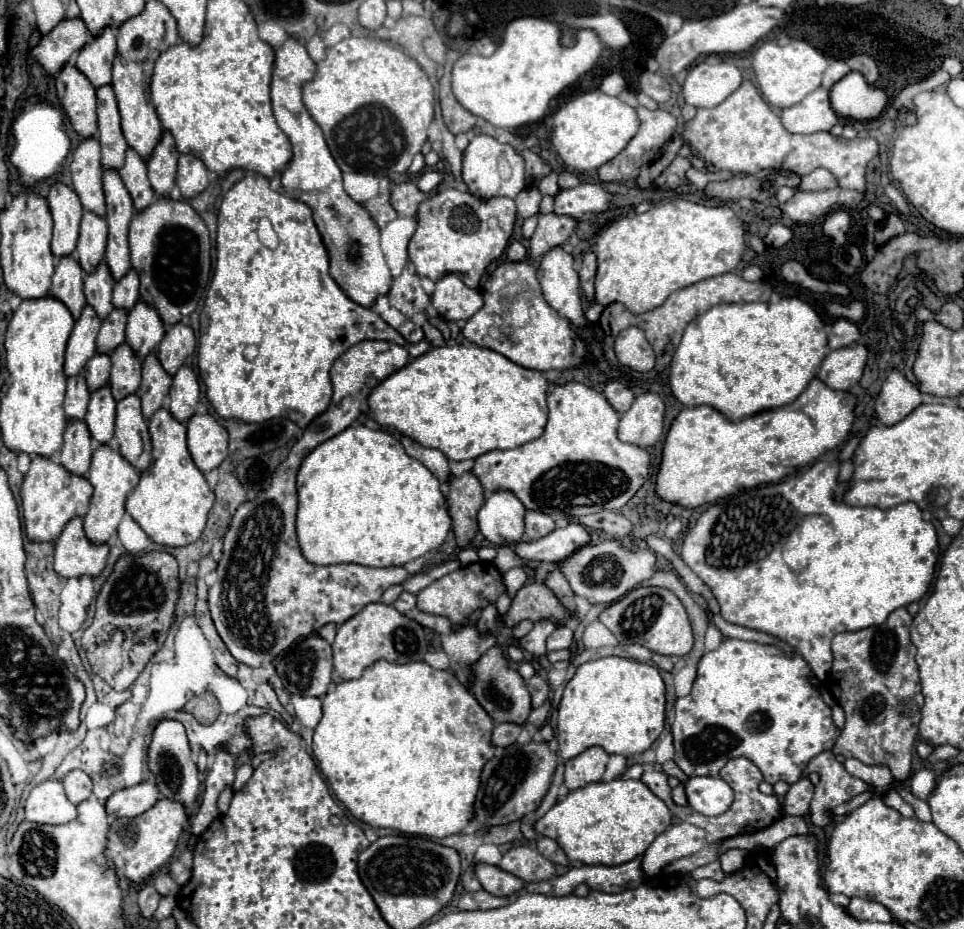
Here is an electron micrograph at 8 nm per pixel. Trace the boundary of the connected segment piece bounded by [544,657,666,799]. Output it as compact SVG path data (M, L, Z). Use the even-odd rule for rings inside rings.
M602 657L602 659L594 659L594 661L580 665L576 675L568 681L564 695L562 695L562 701L558 705L556 731L558 731L558 743L560 743L558 753L560 753L562 764L557 766L544 799L564 783L565 762L568 759L574 759L576 755L580 755L588 747L598 745L610 755L618 753L624 757L630 757L634 753L644 753L658 739L658 735L664 729L664 705L666 705L664 681L662 681L662 677L654 665L630 661L624 657Z

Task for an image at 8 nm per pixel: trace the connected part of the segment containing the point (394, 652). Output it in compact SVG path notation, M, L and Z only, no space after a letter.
M368 603L358 615L338 627L332 650L334 669L340 679L358 679L362 671L378 659L386 659L390 663L422 661L428 651L428 643L420 623L398 613L392 605Z

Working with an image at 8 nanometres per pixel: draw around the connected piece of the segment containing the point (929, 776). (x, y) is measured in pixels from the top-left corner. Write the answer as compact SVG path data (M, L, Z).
M920 770L909 781L911 792L917 798L927 800L934 787L936 787L937 780L938 777L932 770Z

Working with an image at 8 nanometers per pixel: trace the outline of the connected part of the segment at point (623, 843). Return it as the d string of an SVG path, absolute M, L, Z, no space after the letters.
M612 779L610 783L600 781L570 791L534 823L534 831L558 839L570 861L580 861L586 865L622 865L642 855L648 845L670 827L670 823L672 815L666 803L658 799L642 781Z

